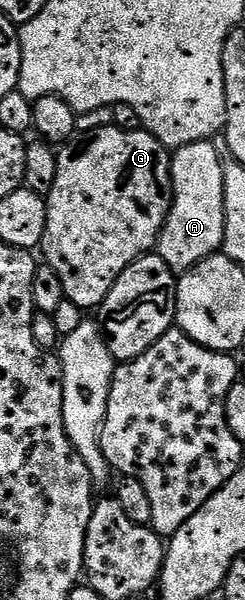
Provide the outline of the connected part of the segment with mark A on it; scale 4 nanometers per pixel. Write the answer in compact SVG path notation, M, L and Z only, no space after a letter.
M213 141L179 146L170 160L174 189L166 223L158 234L156 252L175 272L191 270L196 264L222 250L224 240L224 168Z

